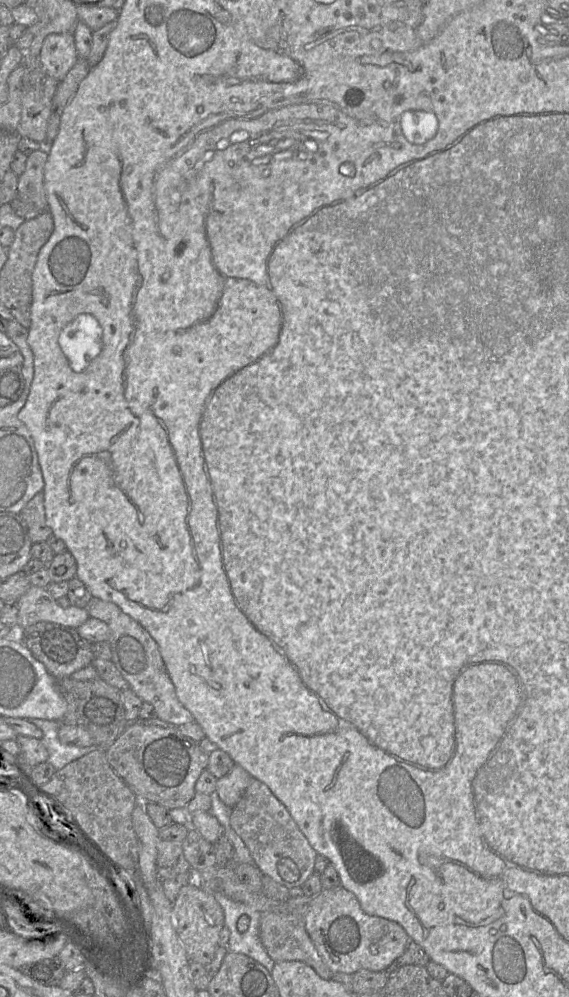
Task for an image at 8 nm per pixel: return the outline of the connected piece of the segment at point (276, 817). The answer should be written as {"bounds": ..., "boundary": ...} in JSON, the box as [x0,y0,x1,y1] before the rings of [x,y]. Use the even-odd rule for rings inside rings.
{"bounds":[230,778,316,889],"boundary":[[[251,778],[250,784],[242,798],[231,809],[230,825],[248,847],[254,864],[260,869],[262,874],[268,875],[277,883],[290,889],[303,885],[304,882],[315,873],[316,850],[311,846],[306,836],[299,829],[285,805],[262,781]]]}

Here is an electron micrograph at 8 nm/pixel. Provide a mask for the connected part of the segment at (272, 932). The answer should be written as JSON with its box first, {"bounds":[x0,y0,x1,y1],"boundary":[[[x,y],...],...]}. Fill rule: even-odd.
{"bounds":[260,897,333,980],"boundary":[[[290,897],[286,900],[291,912],[266,911],[260,917],[260,939],[268,955],[274,962],[301,961],[311,966],[325,980],[333,978],[333,972],[326,965],[306,931],[304,912],[314,897]]]}

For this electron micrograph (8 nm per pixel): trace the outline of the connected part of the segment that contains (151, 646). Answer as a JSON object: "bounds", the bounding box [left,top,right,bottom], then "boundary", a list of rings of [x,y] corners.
{"bounds":[85,597,194,726],"boundary":[[[92,597],[85,609],[92,618],[105,622],[111,630],[108,642],[111,646],[111,661],[116,666],[122,677],[128,682],[129,688],[143,701],[150,703],[156,712],[157,718],[174,726],[194,721],[193,715],[179,701],[174,684],[170,679],[164,661],[162,659],[158,644],[137,621],[125,614],[115,603],[103,601]]]}

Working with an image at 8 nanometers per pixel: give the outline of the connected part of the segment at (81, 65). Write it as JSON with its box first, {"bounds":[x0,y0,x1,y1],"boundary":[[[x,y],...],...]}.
{"bounds":[44,57,90,146],"boundary":[[[78,57],[78,60],[67,73],[65,78],[59,82],[52,100],[51,115],[48,120],[44,146],[52,143],[55,139],[64,108],[73,98],[81,81],[87,76],[89,71],[90,65],[88,64],[87,59]]]}

